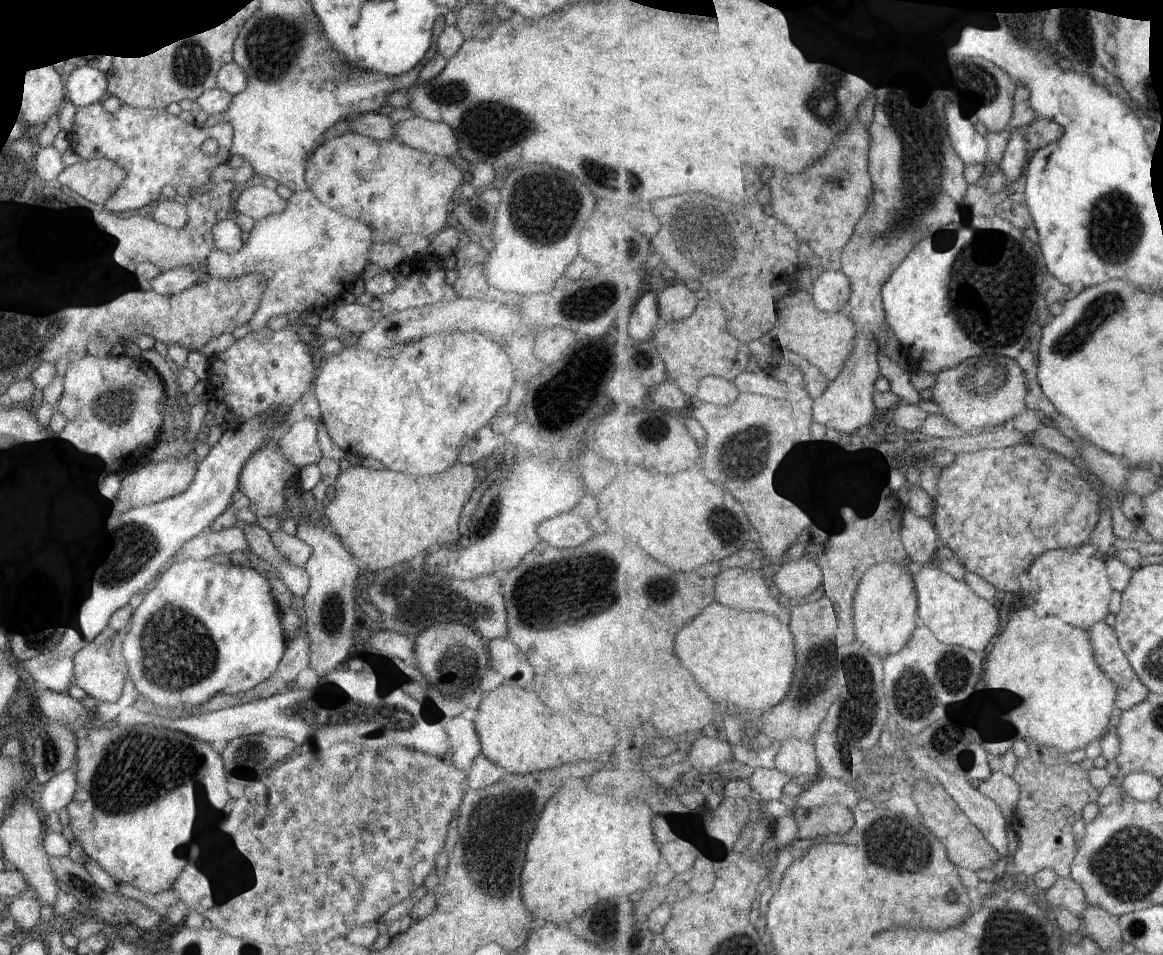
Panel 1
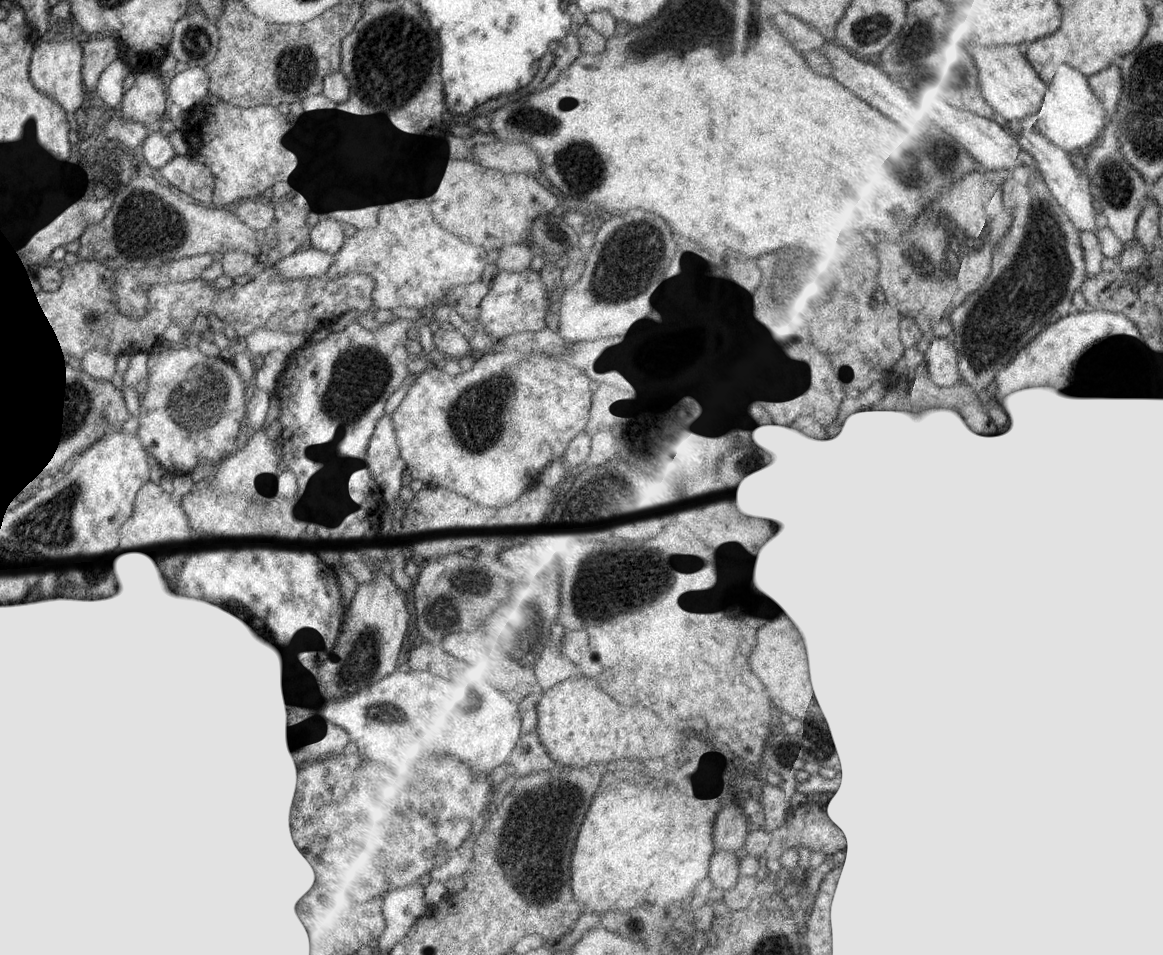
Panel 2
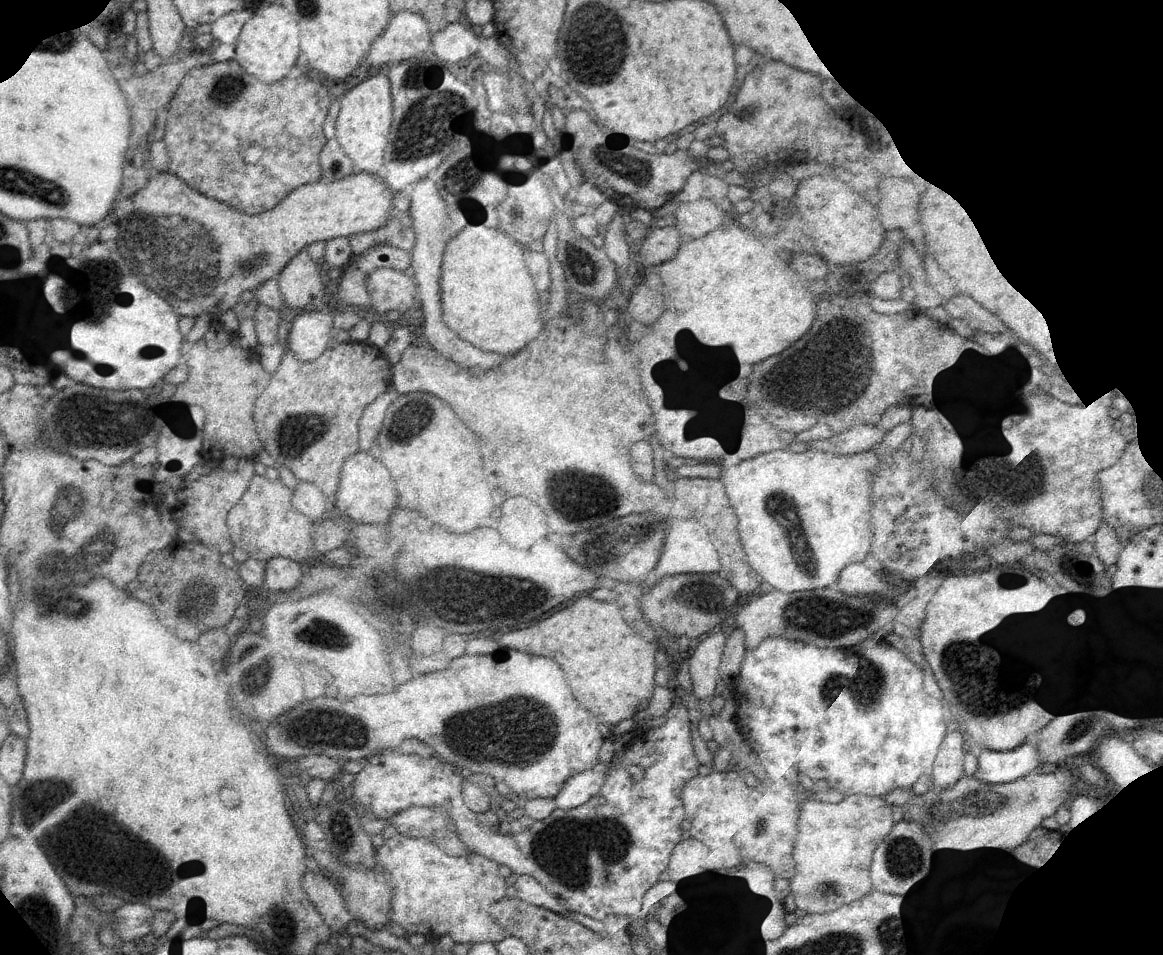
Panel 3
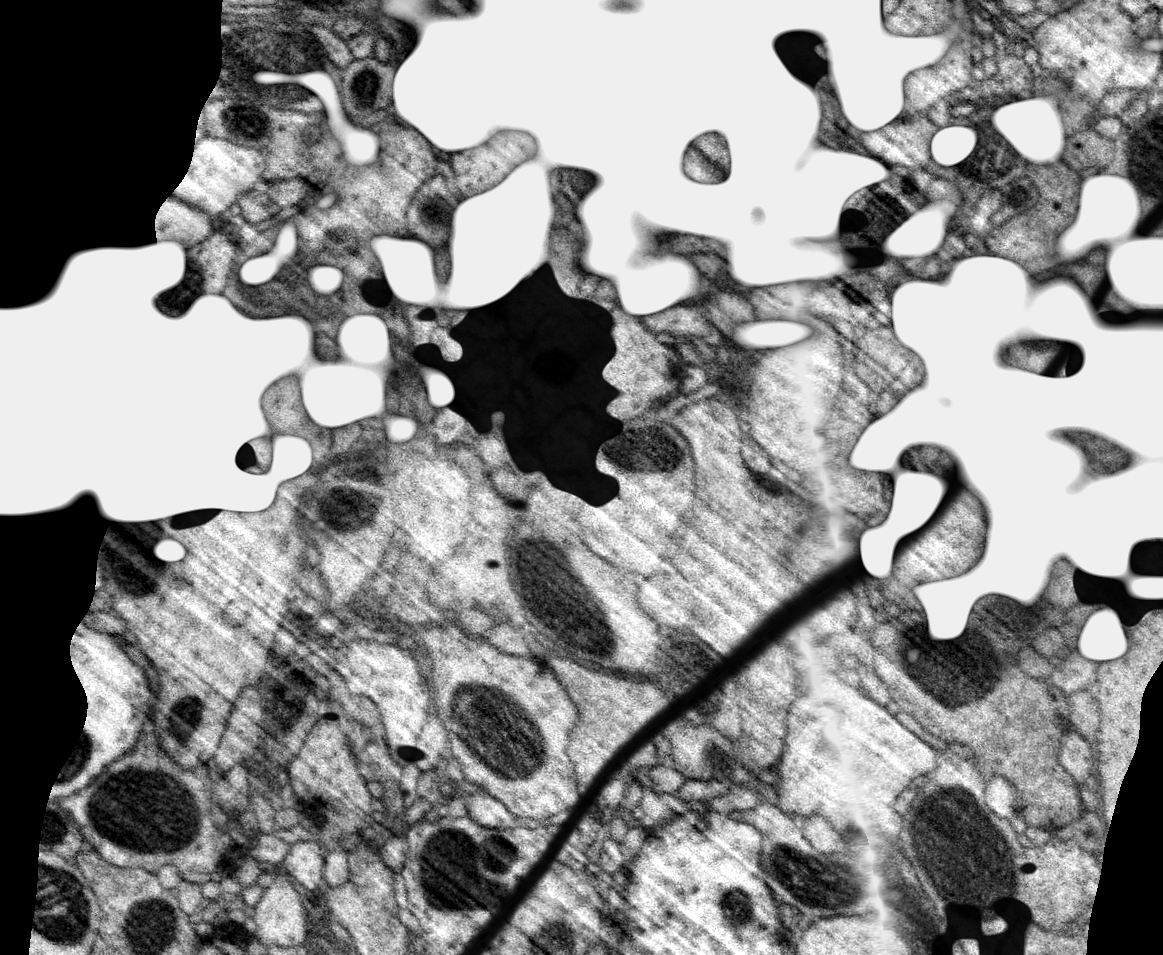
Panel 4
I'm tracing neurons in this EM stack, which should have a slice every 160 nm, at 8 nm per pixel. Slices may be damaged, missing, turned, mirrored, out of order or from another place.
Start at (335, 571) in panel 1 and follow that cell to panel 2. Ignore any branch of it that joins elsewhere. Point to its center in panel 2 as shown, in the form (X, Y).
(374, 624)

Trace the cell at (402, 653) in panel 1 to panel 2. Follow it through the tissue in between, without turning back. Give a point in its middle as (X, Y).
(469, 648)

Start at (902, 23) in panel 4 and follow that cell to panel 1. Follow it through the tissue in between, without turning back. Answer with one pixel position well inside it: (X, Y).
(1044, 673)

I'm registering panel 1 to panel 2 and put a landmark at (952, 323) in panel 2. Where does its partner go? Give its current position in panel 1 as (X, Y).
(837, 244)

